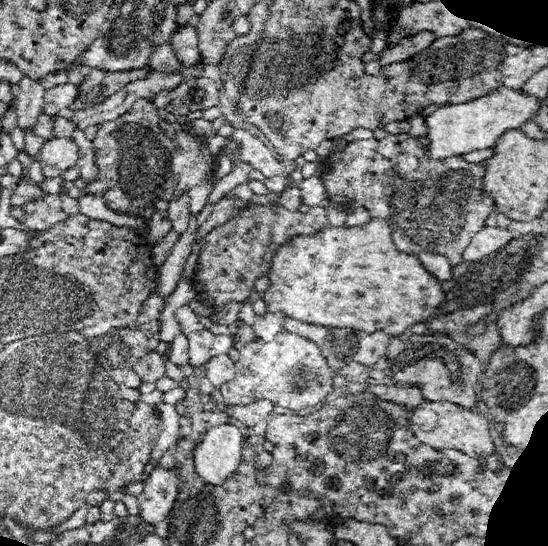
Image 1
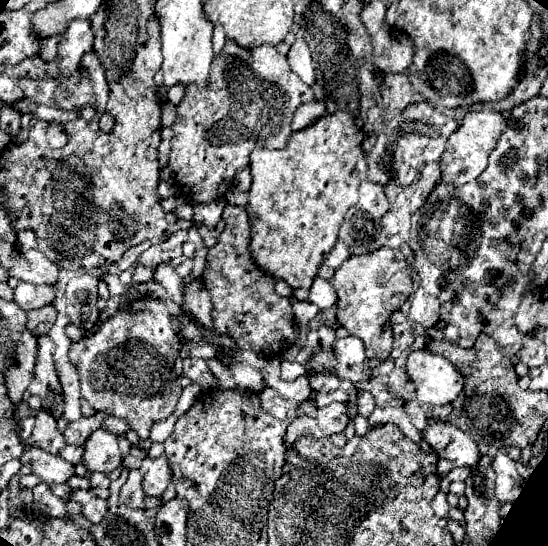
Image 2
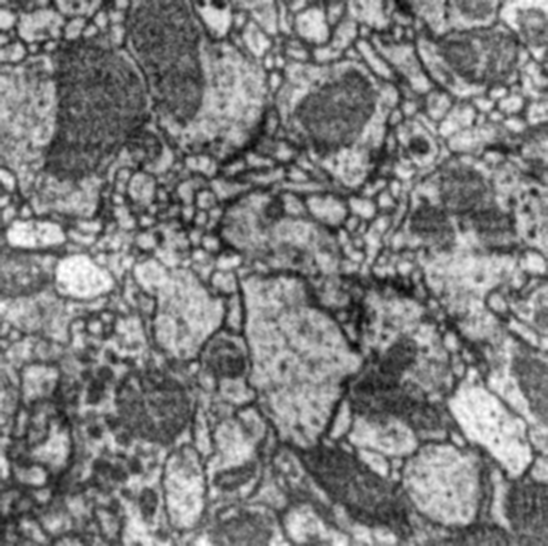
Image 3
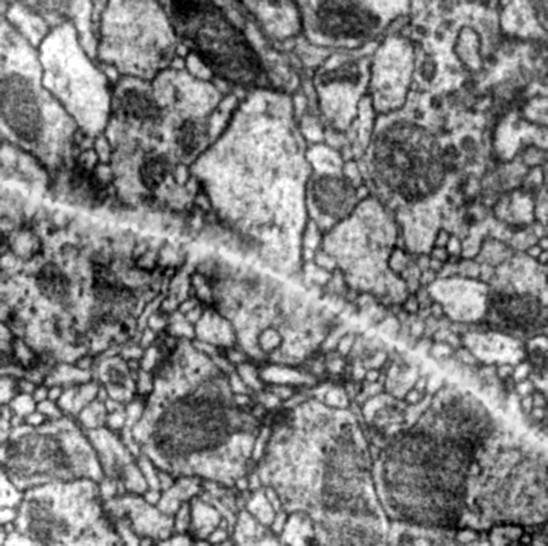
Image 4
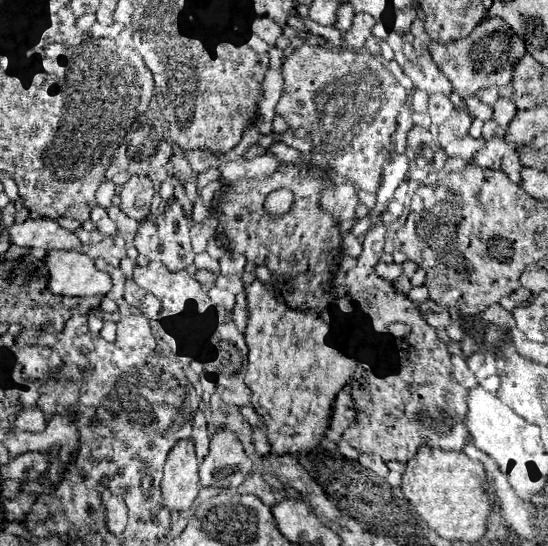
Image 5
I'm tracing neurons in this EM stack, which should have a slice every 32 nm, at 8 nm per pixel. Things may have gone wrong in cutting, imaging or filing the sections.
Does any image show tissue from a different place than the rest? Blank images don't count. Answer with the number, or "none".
none

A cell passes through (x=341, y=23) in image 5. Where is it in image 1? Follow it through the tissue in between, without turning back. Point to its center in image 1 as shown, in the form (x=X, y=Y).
(x=44, y=129)

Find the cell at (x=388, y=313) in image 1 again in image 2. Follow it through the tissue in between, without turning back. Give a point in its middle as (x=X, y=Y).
(x=300, y=194)

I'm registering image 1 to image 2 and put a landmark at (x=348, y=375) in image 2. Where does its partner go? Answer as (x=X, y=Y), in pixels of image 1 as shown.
(x=197, y=372)

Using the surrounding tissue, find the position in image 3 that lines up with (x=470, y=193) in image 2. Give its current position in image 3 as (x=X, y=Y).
(x=159, y=451)

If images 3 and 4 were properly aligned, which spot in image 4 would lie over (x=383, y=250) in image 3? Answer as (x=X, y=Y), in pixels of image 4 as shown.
(x=169, y=281)

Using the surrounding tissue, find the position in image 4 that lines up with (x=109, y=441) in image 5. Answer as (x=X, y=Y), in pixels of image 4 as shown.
(x=460, y=124)

